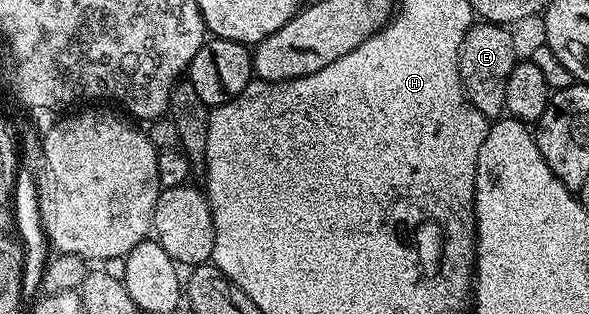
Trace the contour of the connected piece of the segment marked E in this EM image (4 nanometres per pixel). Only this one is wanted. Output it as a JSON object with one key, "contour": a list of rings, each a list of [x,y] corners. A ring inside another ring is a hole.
{"contour":[[[486,21],[472,22],[465,33],[465,41],[459,54],[459,72],[467,100],[479,112],[488,117],[499,117],[505,111],[505,87],[509,85],[509,73],[513,73],[517,56],[515,56],[515,39],[506,26]]]}

